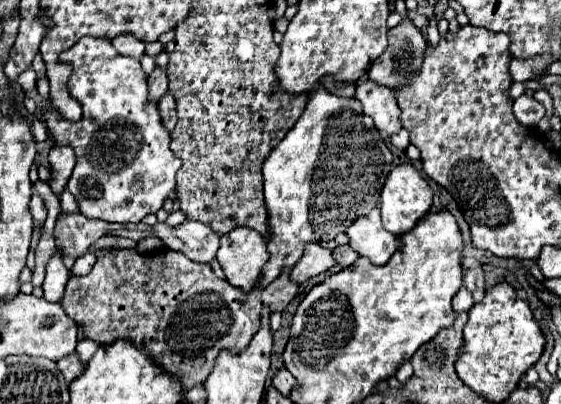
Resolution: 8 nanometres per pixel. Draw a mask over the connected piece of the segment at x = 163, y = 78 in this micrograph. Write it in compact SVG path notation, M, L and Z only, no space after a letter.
M155 67L155 71L149 75L147 83L149 83L149 99L159 103L161 97L167 93L167 83L169 83L167 75L165 75L165 69Z

